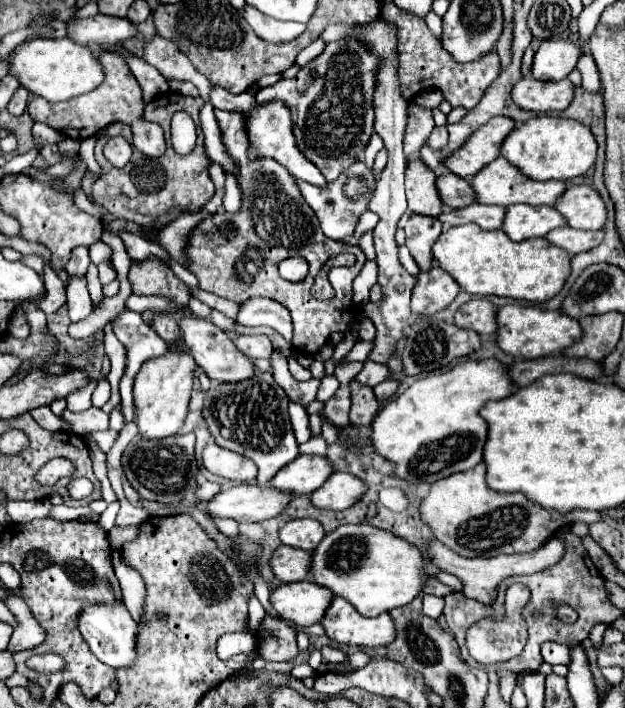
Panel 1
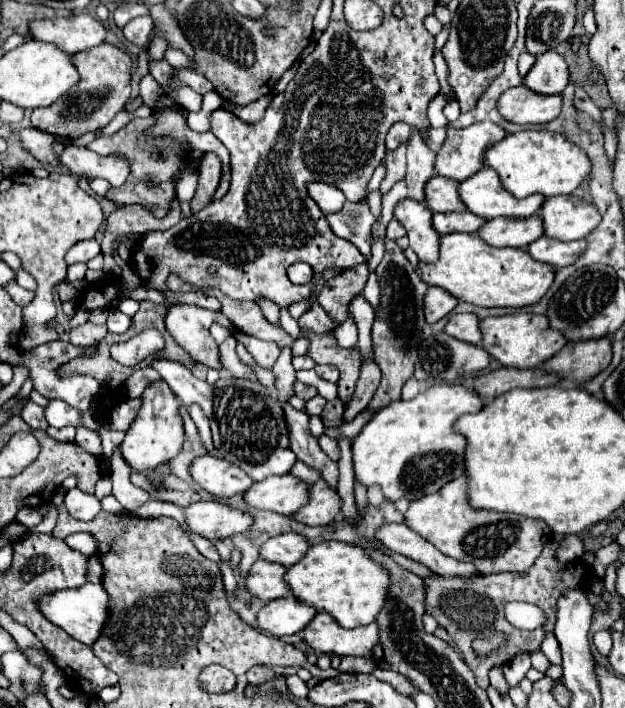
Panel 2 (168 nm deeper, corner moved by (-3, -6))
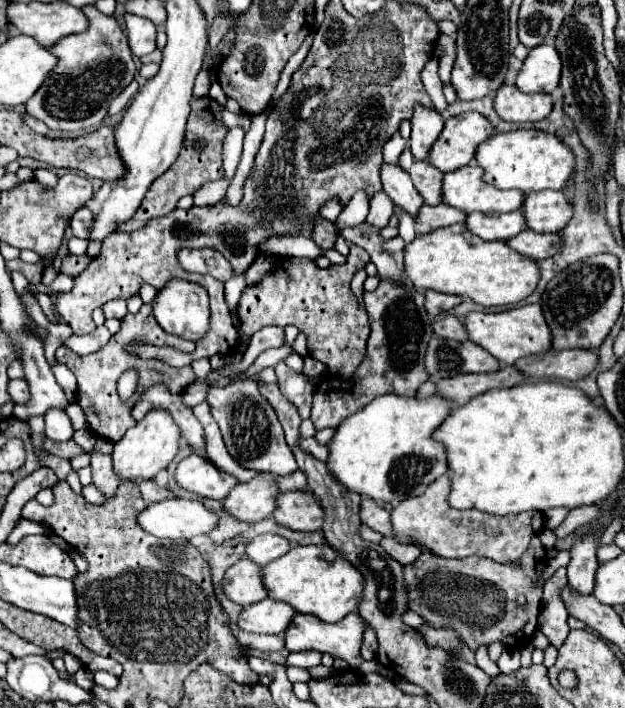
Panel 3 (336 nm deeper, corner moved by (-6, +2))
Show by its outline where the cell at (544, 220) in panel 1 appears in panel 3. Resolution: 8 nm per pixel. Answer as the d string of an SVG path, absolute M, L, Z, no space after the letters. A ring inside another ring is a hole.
M522 211L512 213L470 213L466 219L470 231L484 241L510 241L520 231L526 231ZM470 223L470 225L468 225Z

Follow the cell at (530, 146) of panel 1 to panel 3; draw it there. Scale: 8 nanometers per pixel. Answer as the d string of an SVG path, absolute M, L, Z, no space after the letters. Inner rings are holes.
M516 129L488 137L480 143L476 161L484 169L484 181L496 185L498 189L520 189L524 193L564 189L576 167L572 149L566 147L556 135L538 129Z

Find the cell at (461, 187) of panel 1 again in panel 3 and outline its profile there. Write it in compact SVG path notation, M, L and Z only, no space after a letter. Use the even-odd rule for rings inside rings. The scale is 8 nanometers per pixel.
M428 161L414 163L410 169L410 177L412 177L418 193L424 197L426 205L438 205L442 201L444 173L440 169L432 167Z

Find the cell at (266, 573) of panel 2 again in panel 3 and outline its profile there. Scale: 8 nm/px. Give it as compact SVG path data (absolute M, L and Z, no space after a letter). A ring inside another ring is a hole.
M244 557L240 559L240 563L232 565L226 571L224 591L234 603L240 603L244 607L262 601L268 595L262 575L262 567L256 565L252 559Z

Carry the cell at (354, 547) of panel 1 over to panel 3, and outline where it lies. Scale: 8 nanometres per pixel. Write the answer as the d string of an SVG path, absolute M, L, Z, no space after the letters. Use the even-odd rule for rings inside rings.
M294 545L284 557L264 567L268 597L290 603L298 613L312 613L326 623L338 623L364 599L362 573L342 557L340 551L324 545Z

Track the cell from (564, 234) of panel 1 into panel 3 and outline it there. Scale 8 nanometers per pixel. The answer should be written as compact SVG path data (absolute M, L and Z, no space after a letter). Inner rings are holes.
M522 231L518 233L516 237L512 237L508 241L508 245L522 253L522 255L528 255L532 259L546 259L546 257L552 257L560 251L562 247L562 237L560 235L542 235L542 233L536 233L536 231Z

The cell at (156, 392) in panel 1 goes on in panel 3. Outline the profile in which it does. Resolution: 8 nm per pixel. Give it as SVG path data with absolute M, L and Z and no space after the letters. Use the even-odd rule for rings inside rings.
M158 407L152 409L150 413L146 413L146 417L142 421L138 421L132 429L126 431L126 435L114 443L114 471L118 473L120 479L154 479L156 473L164 467L168 467L168 463L176 457L178 449L180 449L180 427L174 423L172 415Z

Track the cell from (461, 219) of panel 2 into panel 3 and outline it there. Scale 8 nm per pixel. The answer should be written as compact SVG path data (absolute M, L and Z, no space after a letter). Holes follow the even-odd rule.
M440 203L434 207L424 205L420 209L420 215L416 217L416 233L430 233L432 229L440 229L440 227L448 227L464 221L466 221L466 213L456 211L456 207L448 207L446 203Z

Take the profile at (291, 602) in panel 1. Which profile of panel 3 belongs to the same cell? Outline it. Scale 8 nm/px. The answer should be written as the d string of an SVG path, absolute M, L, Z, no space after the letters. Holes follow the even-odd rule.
M266 597L258 603L248 605L242 611L238 625L244 631L252 633L284 633L292 621L292 615L296 615L296 609L292 605Z

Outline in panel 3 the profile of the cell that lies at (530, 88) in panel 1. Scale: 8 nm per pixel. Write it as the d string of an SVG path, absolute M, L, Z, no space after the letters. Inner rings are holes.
M502 85L496 91L494 107L498 115L514 123L536 123L552 111L552 95L548 93L522 93L514 85Z

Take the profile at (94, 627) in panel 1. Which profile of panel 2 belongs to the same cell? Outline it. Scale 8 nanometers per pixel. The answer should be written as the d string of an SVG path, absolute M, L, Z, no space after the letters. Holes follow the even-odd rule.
M85 583L83 587L77 587L77 589L61 589L55 593L41 595L37 605L39 605L39 611L45 615L45 619L49 619L53 625L63 629L69 637L73 637L85 645L91 645L93 641L97 641L97 637L101 635L101 629L109 617L109 595L105 593L101 583L97 583L97 585Z

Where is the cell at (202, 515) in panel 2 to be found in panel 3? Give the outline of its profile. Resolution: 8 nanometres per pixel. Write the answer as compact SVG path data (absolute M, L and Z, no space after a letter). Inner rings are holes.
M166 499L152 503L138 519L140 527L148 533L168 539L192 539L196 535L210 533L218 521L218 515L202 501L190 499Z

